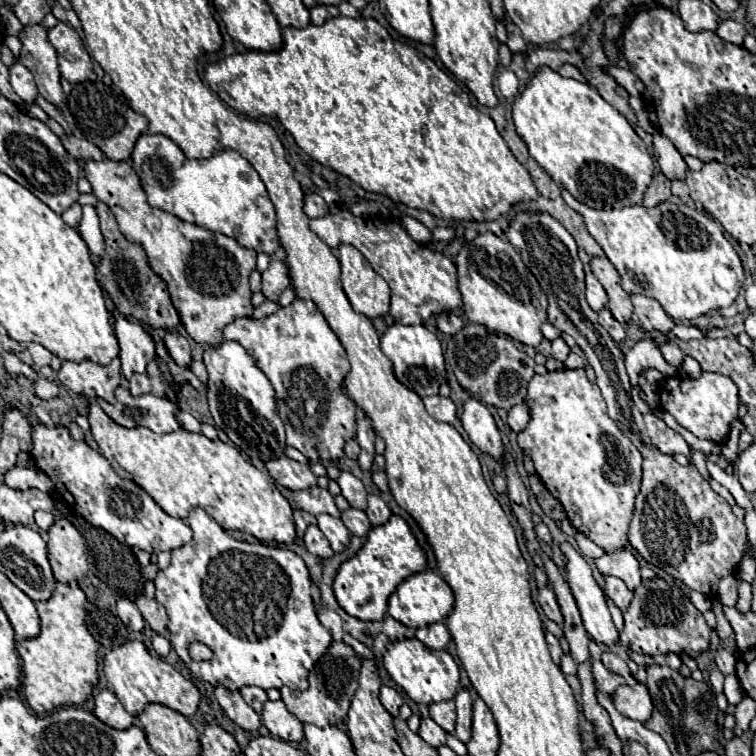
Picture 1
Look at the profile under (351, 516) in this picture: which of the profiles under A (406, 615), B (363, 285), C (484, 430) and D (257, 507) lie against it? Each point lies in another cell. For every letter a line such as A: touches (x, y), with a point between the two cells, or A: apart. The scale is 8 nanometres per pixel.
A: apart
B: apart
C: apart
D: apart

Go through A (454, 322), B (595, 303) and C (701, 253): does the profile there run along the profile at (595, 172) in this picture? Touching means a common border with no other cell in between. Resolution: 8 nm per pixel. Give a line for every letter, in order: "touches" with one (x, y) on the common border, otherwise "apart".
A: apart
B: apart
C: touches (583, 203)

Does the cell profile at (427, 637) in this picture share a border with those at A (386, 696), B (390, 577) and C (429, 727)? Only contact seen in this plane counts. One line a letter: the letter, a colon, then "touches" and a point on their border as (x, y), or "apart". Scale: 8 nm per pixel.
A: apart
B: apart
C: apart

